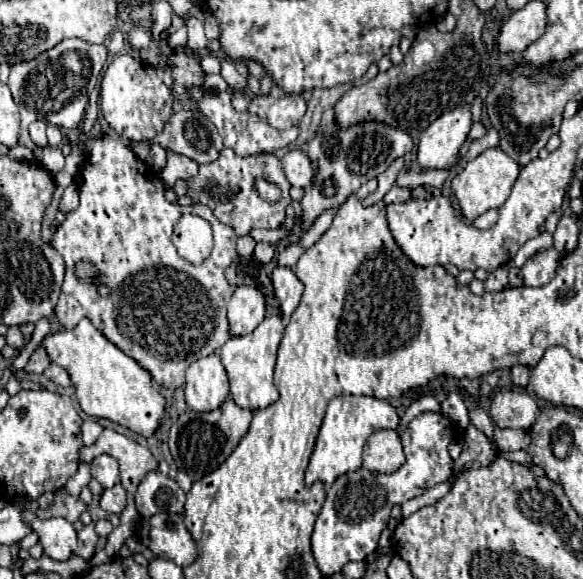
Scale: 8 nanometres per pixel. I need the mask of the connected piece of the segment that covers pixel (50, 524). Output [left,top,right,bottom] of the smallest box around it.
[21,510,77,560]

